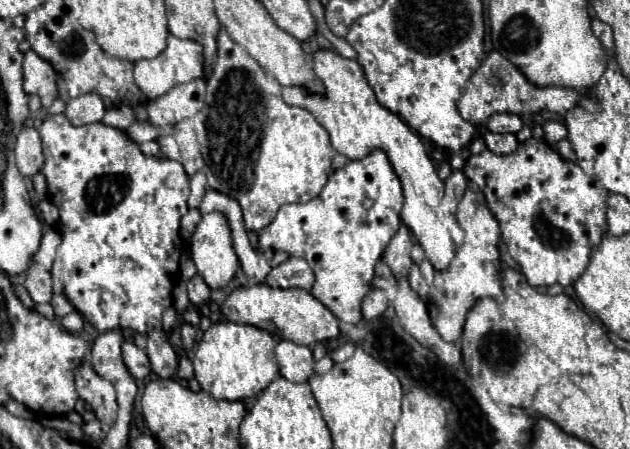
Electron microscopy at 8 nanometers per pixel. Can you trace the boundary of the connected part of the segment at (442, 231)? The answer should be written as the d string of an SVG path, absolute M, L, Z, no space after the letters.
M317 50L311 54L311 66L315 76L323 82L325 94L307 94L299 86L283 88L283 102L289 106L299 106L309 110L317 122L329 132L331 146L335 152L345 156L347 160L359 160L367 156L371 150L383 150L403 188L403 208L401 222L415 234L417 242L429 256L435 270L445 270L449 262L455 258L457 246L463 242L463 232L455 222L455 216L439 216L437 208L443 198L443 180L437 176L433 162L425 154L425 146L421 138L393 112L385 110L377 100L373 90L367 86L363 70L355 60L339 58L339 54L329 50Z

